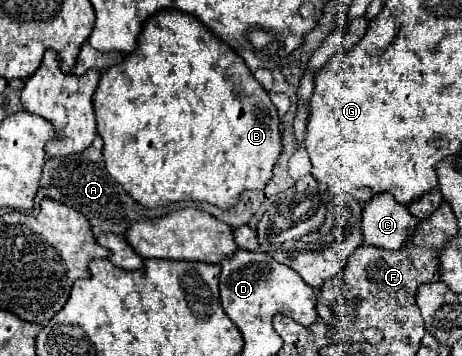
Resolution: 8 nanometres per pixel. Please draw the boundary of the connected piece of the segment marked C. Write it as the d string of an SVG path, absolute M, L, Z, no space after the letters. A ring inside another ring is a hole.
M376 194L362 212L364 242L384 250L398 250L416 232L418 220L390 194Z

